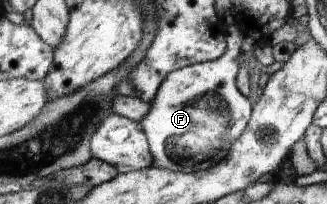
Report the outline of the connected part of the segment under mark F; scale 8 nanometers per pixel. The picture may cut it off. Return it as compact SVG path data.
M231 24L225 55L212 62L172 71L165 78L149 113L139 122L152 153L151 167L190 174L204 166L216 166L228 158L233 144L252 119L252 105L246 95L241 95L236 82L244 35L239 25Z

